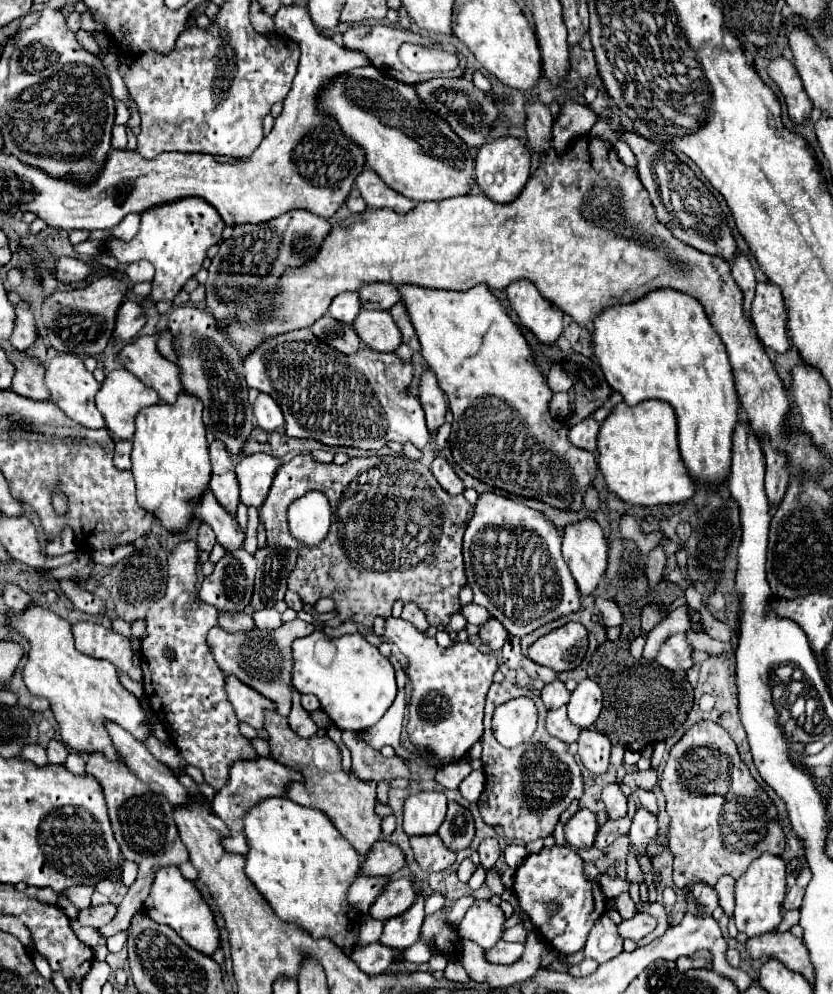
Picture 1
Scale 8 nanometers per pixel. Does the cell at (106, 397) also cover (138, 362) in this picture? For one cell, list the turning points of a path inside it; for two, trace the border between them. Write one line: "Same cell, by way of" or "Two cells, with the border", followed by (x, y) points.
Two cells, with the border (122, 369), (128, 370), (131, 374), (137, 376), (143, 384), (153, 388), (159, 395), (161, 402)

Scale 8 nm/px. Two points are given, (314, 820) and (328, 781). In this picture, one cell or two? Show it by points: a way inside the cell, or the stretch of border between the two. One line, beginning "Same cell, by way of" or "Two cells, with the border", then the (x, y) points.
Two cells, with the border (309, 808), (316, 808), (325, 813), (337, 827), (337, 830), (341, 832), (349, 841), (349, 844), (362, 857)

